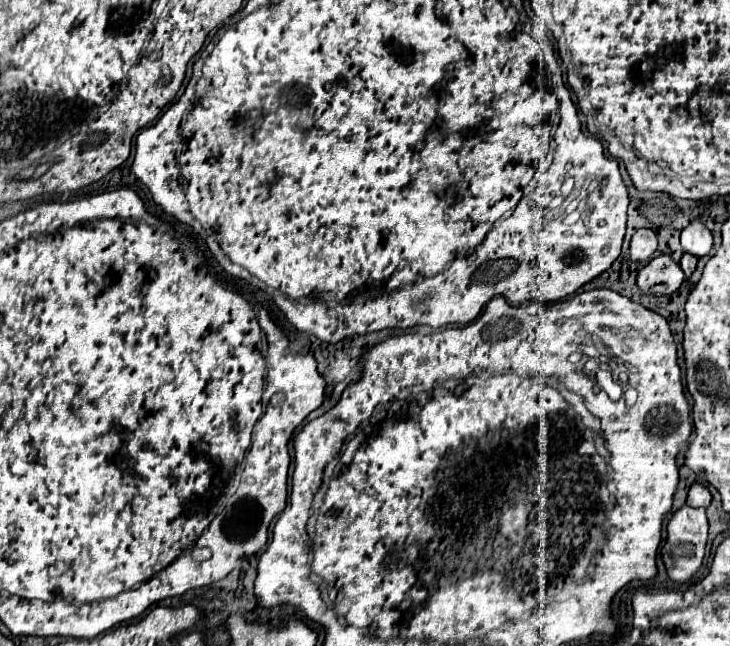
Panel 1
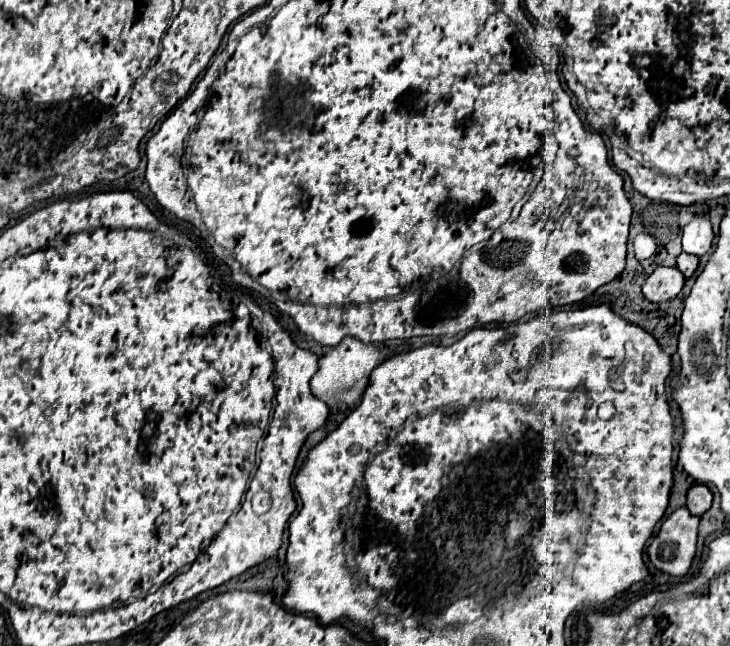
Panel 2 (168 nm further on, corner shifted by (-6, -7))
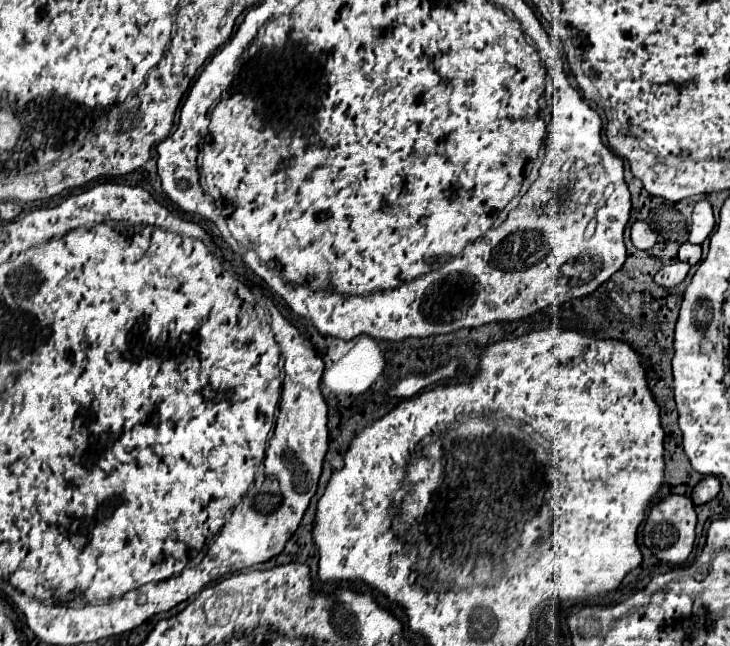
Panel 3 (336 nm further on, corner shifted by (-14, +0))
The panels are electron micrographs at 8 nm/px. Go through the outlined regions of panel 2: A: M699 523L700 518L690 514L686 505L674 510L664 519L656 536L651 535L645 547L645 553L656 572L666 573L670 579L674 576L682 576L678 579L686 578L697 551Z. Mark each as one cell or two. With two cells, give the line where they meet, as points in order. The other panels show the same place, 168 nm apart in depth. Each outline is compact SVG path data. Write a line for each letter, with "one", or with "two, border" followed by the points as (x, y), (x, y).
A: one

